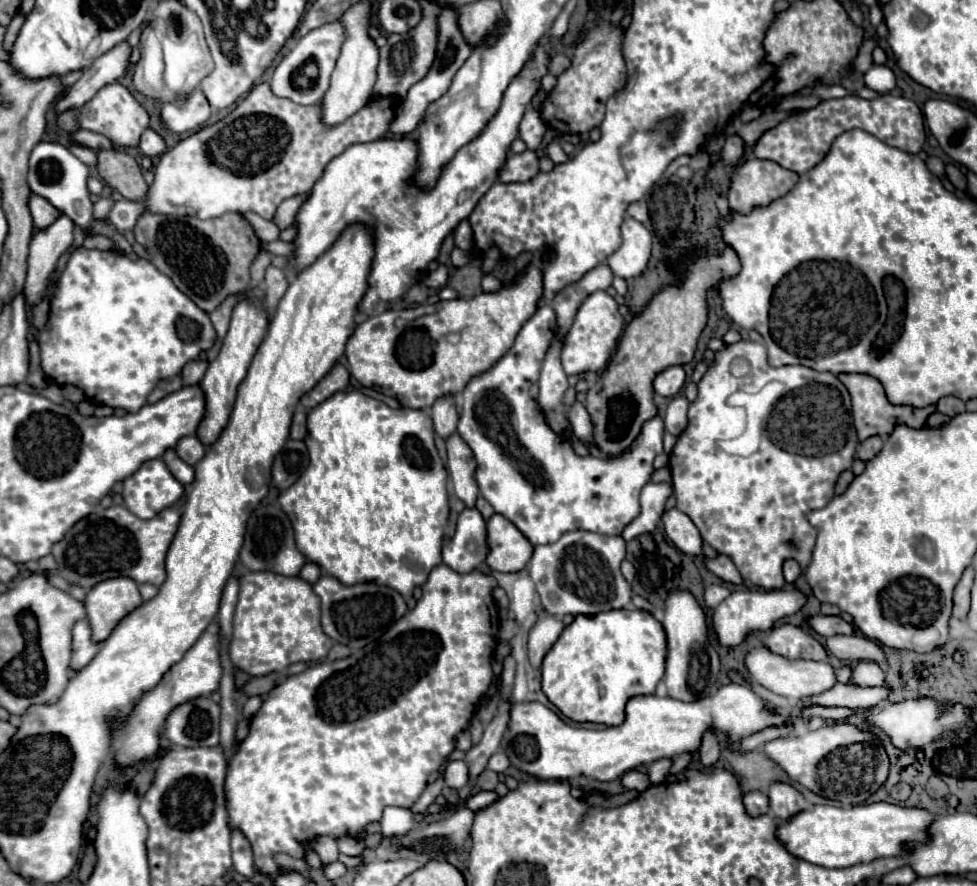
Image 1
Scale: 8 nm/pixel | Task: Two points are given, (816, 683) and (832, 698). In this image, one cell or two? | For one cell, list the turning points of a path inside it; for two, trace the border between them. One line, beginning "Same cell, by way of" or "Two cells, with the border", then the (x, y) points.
Two cells, with the border (796, 702), (804, 698), (822, 695), (822, 692), (830, 691), (830, 688), (833, 688), (837, 683)

